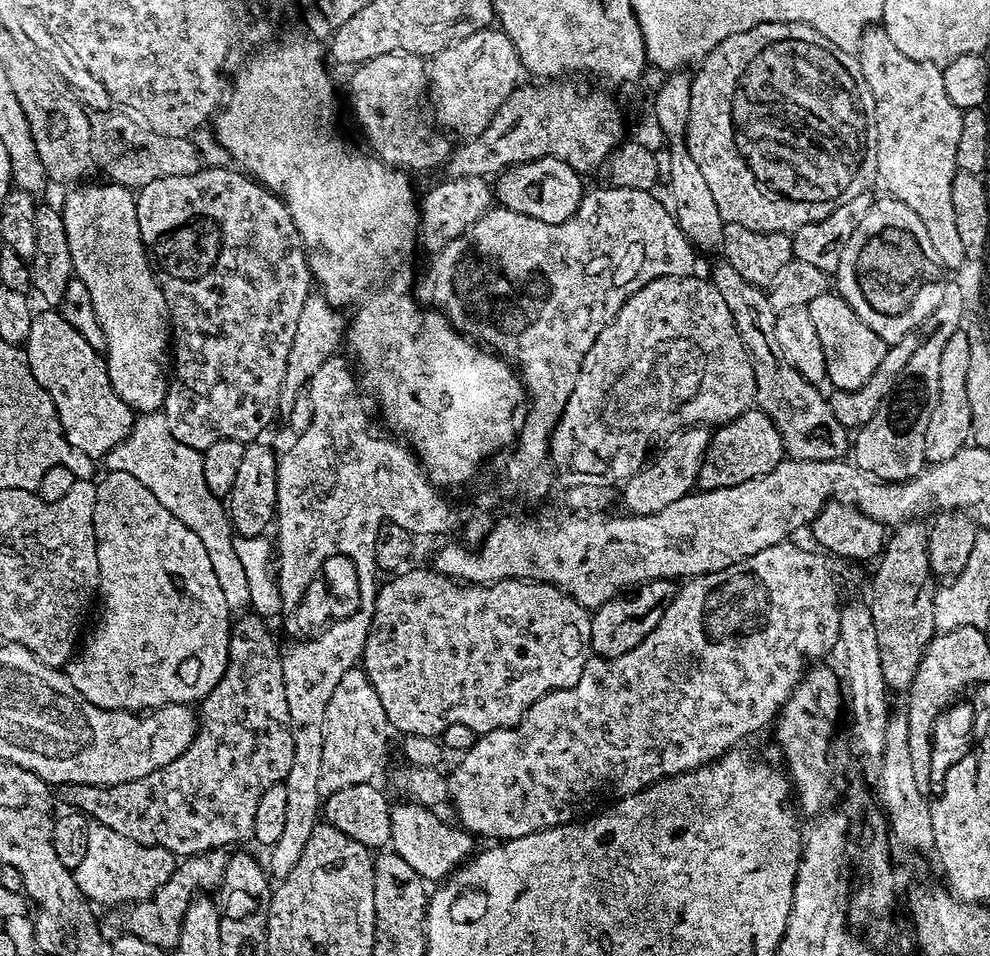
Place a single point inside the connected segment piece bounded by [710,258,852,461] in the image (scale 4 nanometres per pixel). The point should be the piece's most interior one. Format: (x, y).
(810, 431)

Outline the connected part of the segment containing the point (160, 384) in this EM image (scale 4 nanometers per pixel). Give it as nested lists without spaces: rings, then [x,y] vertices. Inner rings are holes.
[[[80,182],[69,187],[65,191],[68,193],[64,196],[64,204],[62,203],[66,242],[70,242],[72,271],[75,279],[86,282],[86,290],[90,290],[94,310],[98,314],[98,322],[102,322],[102,330],[106,330],[106,359],[114,390],[132,407],[133,413],[159,412],[163,409],[170,383],[170,317],[160,281],[154,275],[149,253],[140,240],[136,197],[120,184],[88,183]]]

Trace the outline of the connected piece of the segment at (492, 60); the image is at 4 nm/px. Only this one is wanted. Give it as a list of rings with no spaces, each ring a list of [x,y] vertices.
[[[499,27],[483,28],[478,30],[478,34],[470,34],[470,38],[462,38],[462,42],[454,42],[454,46],[436,53],[430,60],[428,96],[431,111],[432,108],[436,111],[435,123],[449,133],[457,132],[460,138],[482,134],[482,130],[490,126],[490,118],[494,118],[498,106],[502,106],[502,102],[506,102],[506,98],[510,98],[510,94],[521,83],[520,72],[520,55],[516,53],[514,42]]]

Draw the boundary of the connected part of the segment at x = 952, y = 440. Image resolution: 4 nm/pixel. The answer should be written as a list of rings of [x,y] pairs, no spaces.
[[[967,331],[955,332],[946,342],[942,350],[942,359],[938,365],[938,402],[934,406],[934,414],[930,414],[930,423],[926,425],[926,461],[929,465],[946,462],[946,458],[954,458],[969,443],[972,435],[970,426],[970,398],[966,395],[966,374],[970,371],[970,338]]]

